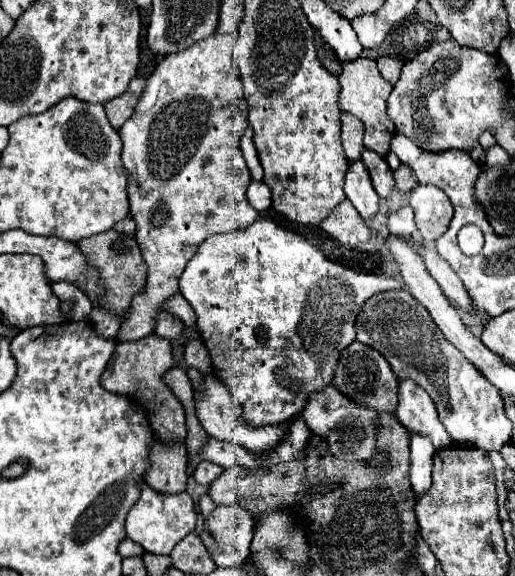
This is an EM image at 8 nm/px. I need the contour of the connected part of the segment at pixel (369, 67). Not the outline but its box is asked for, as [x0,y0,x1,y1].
[339,59,395,155]

